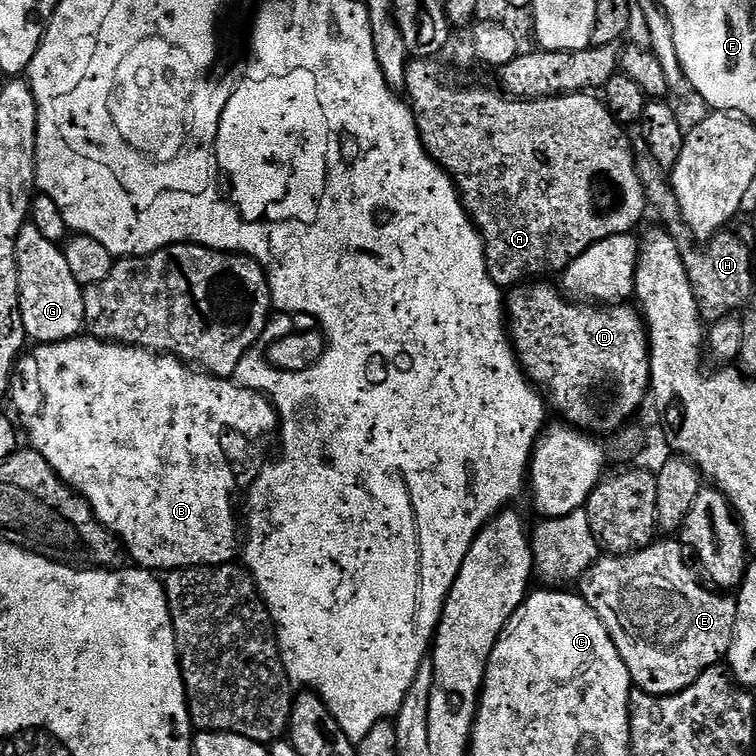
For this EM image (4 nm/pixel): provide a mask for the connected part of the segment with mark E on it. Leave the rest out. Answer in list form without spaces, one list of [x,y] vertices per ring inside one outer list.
[[[660,538],[649,548],[628,556],[601,555],[600,576],[595,576],[592,570],[585,572],[578,588],[579,595],[591,604],[602,626],[606,626],[622,662],[626,662],[626,670],[630,670],[633,685],[651,696],[672,696],[689,688],[706,669],[717,667],[727,657],[734,634],[735,599],[711,587],[703,588],[688,569],[683,551],[679,539]]]

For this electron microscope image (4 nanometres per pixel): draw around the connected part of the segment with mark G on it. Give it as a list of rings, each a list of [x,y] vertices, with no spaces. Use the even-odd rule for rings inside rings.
[[[25,226],[16,239],[20,275],[20,313],[24,334],[37,345],[57,344],[81,335],[84,328],[84,288],[70,274],[61,245],[47,241],[33,226]]]

